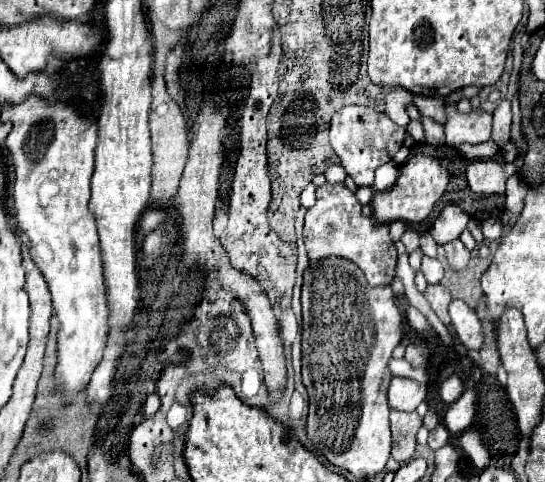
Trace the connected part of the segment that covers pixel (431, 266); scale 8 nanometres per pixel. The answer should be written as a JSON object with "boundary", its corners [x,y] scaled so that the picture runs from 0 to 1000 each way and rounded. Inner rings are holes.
{"boundary":[[[778,531],[778,539],[774,539],[774,564],[778,564],[785,589],[807,589],[807,581],[815,573],[815,552],[807,548],[807,539]]]}

